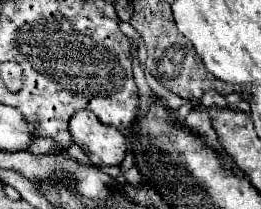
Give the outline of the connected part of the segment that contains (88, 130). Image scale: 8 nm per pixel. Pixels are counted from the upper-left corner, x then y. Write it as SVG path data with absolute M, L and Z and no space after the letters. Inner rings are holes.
M77 111L71 121L69 121L69 133L73 137L73 143L79 145L83 149L83 153L89 157L89 161L97 167L105 167L105 165L119 165L125 159L127 153L127 137L111 127L101 123L91 111Z

